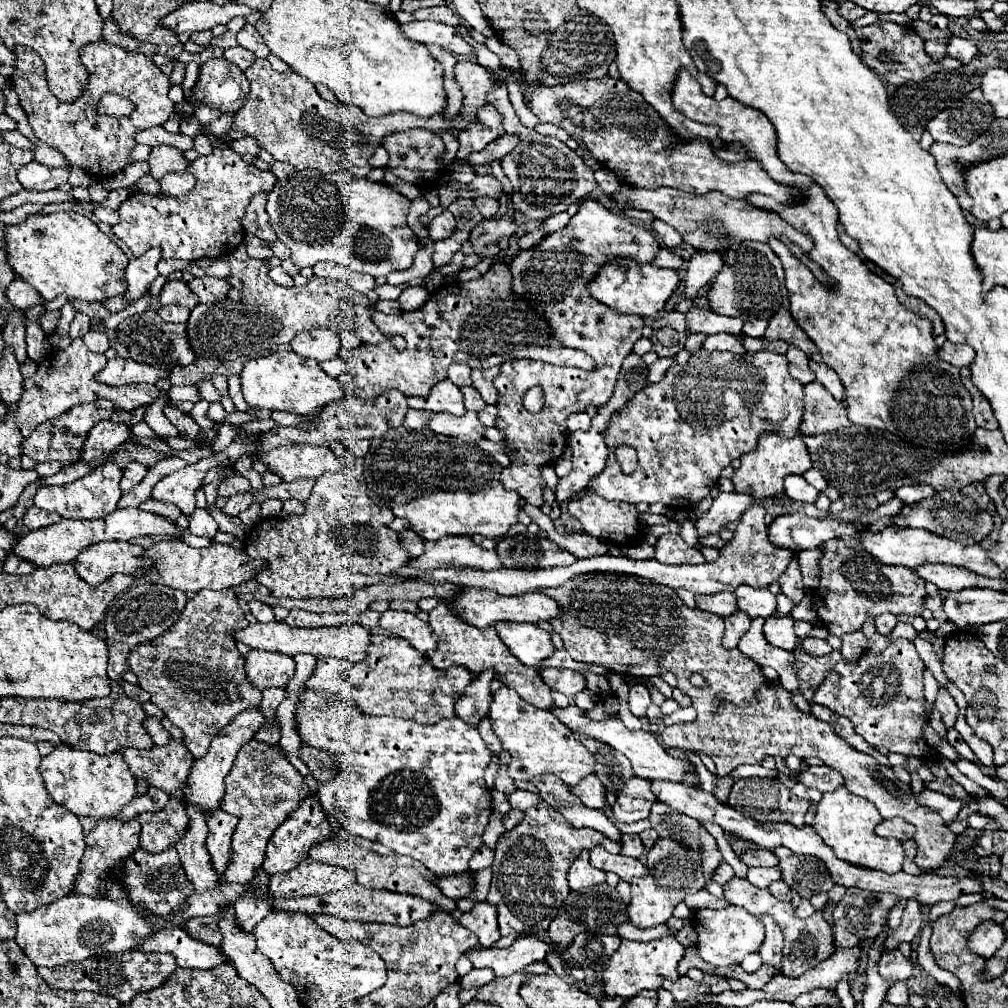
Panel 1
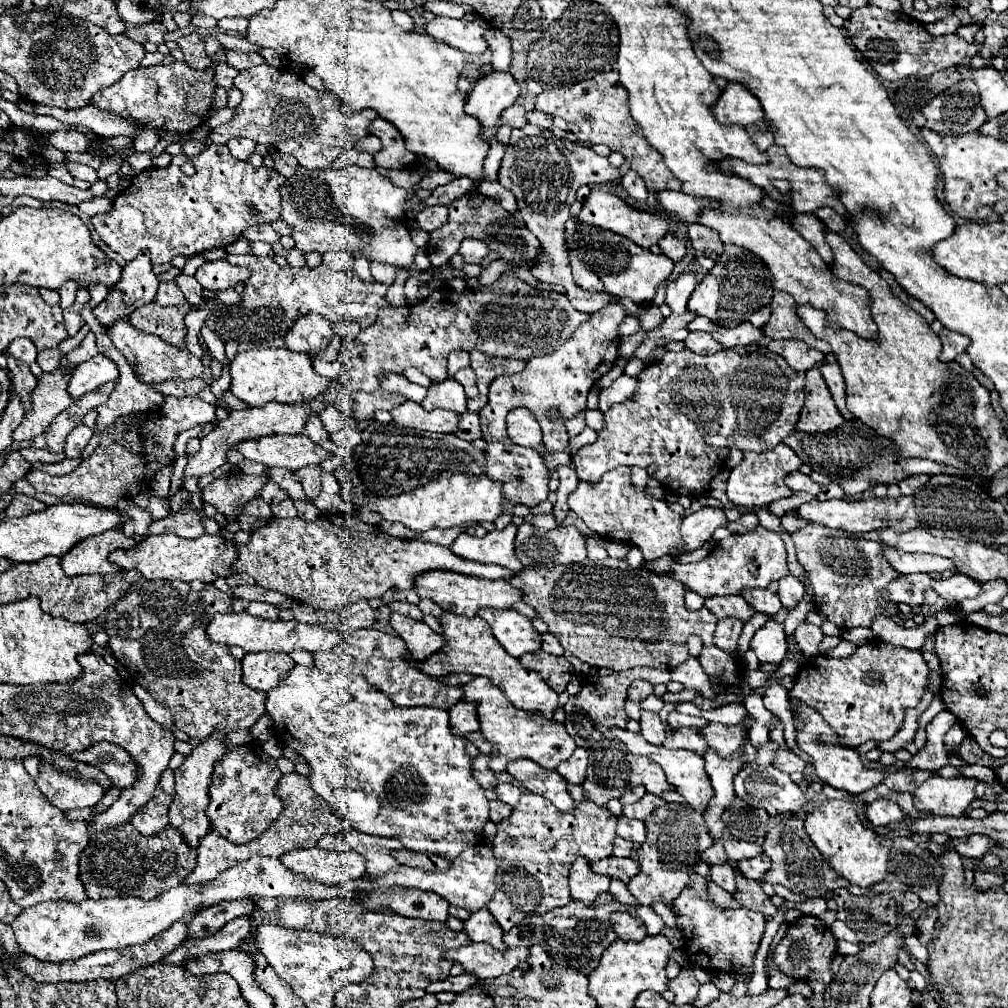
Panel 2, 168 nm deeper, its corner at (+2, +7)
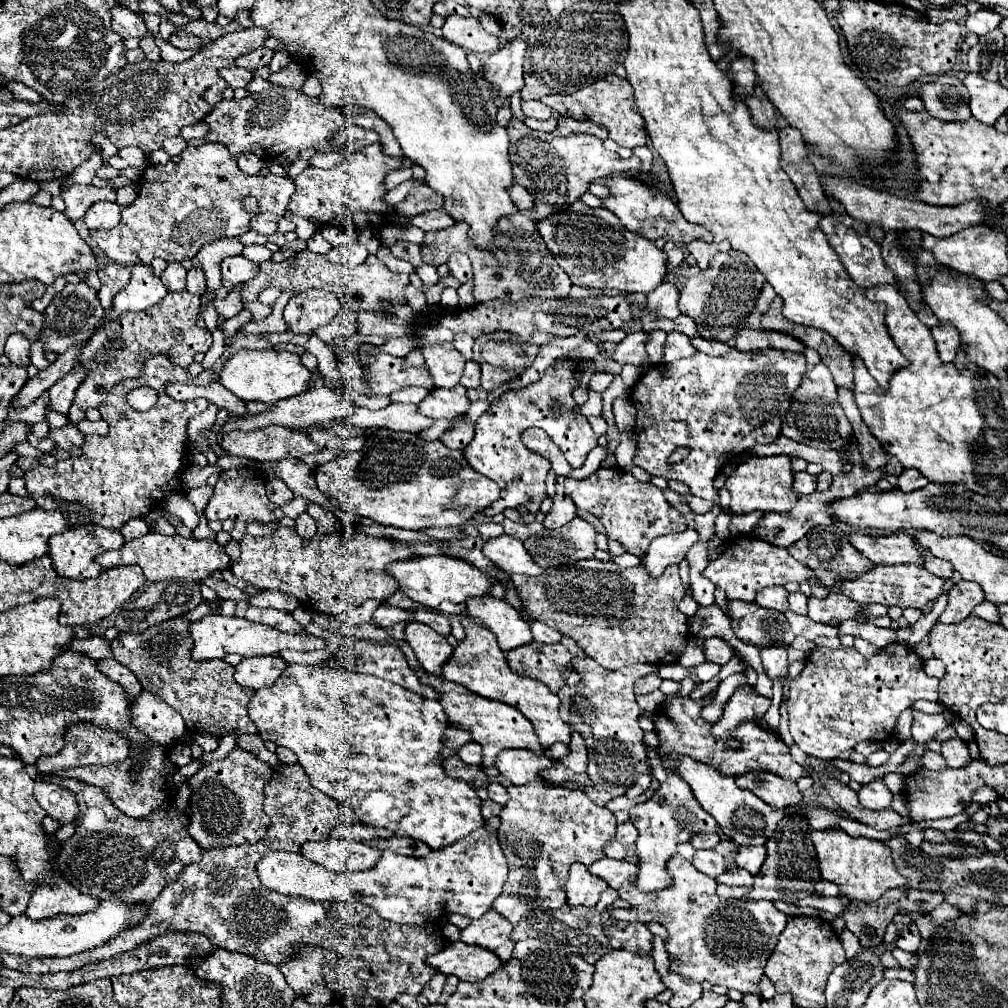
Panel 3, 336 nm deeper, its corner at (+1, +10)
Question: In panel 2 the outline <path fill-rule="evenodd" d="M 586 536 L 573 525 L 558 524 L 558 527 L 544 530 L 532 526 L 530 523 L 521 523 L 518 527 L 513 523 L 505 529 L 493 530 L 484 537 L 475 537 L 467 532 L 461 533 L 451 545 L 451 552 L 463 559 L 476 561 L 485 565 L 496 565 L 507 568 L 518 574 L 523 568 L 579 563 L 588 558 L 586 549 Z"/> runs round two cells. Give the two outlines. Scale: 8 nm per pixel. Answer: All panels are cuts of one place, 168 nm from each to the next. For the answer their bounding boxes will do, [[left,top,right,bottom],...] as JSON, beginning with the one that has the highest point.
[[514,522,588,568],[451,523,524,574]]

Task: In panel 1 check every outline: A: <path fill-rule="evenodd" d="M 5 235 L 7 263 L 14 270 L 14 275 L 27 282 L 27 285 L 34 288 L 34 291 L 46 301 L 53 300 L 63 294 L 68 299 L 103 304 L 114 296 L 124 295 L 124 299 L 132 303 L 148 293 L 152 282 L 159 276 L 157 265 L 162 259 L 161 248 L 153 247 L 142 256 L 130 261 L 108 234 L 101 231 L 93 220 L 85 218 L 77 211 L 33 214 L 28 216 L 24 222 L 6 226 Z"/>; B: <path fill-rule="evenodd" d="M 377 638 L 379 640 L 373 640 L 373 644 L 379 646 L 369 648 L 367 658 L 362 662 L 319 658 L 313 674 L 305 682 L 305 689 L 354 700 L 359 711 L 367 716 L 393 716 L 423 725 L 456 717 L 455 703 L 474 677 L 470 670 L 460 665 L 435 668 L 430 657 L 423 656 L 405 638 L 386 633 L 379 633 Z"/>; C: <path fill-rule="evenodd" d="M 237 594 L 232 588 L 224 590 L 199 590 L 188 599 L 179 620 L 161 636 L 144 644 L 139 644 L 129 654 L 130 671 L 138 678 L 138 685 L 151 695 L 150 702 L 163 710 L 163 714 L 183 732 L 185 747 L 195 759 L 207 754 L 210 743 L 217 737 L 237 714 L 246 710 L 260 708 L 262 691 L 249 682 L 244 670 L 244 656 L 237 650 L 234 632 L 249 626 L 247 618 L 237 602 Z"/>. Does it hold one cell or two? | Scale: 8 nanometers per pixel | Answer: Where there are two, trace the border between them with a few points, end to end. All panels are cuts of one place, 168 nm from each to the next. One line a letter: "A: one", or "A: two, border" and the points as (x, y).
A: two, border (130, 261), (124, 270), (126, 285), (124, 294)
B: one
C: one

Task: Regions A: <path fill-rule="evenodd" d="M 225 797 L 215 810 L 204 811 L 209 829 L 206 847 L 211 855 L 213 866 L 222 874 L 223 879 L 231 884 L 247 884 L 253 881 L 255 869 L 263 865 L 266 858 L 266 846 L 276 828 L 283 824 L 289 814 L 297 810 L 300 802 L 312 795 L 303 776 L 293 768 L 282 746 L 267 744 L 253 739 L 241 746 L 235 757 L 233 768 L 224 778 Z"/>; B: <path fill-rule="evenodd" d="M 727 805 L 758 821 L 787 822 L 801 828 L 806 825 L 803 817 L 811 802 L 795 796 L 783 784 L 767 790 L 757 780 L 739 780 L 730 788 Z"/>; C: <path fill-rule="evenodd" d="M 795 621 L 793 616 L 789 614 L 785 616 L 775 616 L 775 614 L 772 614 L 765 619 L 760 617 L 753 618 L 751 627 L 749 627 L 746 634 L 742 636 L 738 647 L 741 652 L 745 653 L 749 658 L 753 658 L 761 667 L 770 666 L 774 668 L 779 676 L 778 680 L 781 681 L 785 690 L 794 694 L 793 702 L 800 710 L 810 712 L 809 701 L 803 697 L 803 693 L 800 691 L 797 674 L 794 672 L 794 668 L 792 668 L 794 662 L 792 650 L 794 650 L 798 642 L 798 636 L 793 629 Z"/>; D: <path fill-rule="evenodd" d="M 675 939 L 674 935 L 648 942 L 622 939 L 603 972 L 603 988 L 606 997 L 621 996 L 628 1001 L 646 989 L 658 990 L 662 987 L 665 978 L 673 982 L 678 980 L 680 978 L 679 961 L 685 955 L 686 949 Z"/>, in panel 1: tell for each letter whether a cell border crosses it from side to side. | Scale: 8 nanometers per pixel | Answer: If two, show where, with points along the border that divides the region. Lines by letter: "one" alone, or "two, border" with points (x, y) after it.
A: two, border (220, 807), (237, 819), (231, 837), (230, 859), (222, 874)
B: one
C: two, border (764, 619), (762, 627), (764, 637), (770, 643), (791, 651)
D: one

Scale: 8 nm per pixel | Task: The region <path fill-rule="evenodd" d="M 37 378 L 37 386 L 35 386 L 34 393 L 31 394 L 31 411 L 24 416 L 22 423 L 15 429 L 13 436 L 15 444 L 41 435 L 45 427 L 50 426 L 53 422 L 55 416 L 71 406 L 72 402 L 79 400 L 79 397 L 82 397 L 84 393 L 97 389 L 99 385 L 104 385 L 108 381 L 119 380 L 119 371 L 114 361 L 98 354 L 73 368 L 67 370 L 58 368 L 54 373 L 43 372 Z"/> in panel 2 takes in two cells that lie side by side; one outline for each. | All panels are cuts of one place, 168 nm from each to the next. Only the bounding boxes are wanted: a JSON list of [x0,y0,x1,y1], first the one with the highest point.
[[67,354,119,402],[14,368,74,443]]

